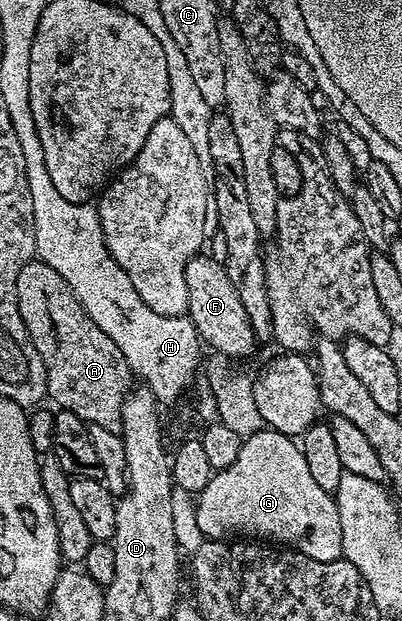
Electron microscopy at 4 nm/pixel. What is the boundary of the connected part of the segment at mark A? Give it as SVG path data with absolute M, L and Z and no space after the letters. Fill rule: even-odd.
M33 259L25 263L18 271L16 290L22 323L26 323L26 331L46 367L48 397L88 424L119 430L122 407L128 390L133 388L134 374L126 363L126 355L118 351L118 343L90 319L66 279L44 261Z

